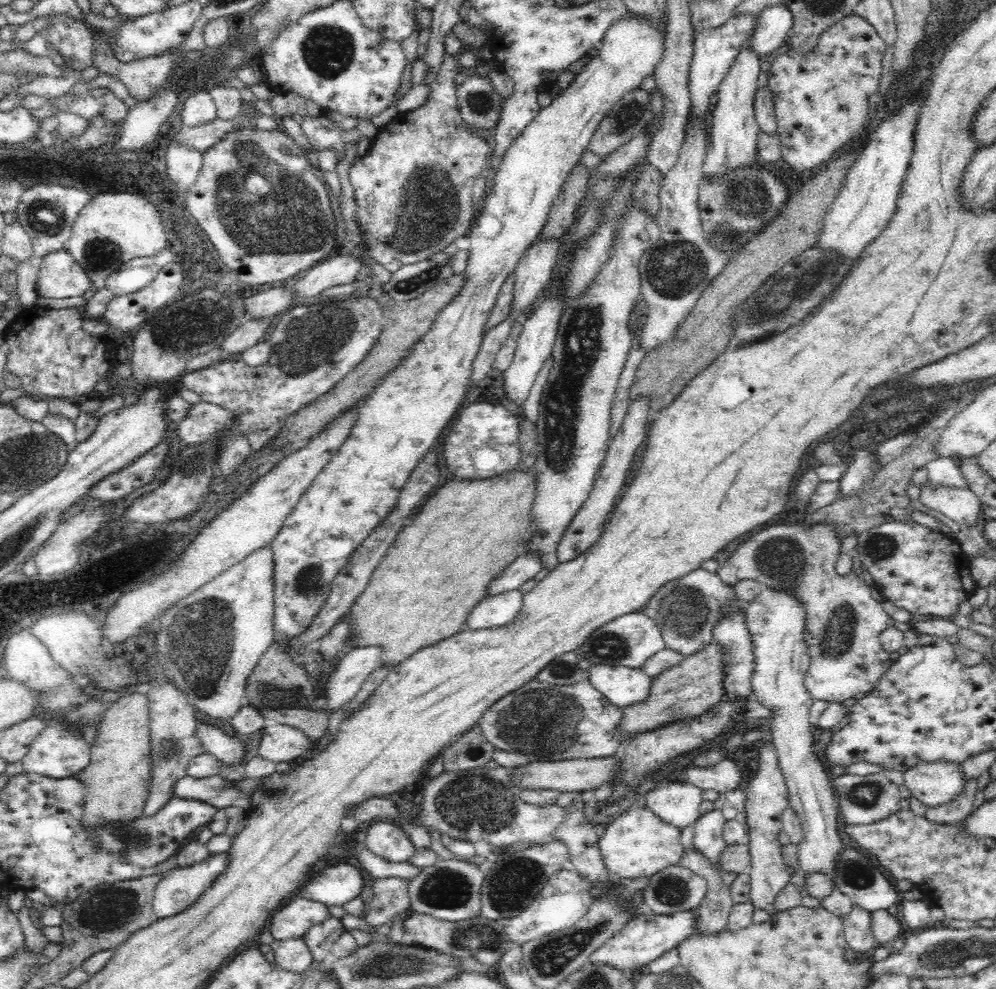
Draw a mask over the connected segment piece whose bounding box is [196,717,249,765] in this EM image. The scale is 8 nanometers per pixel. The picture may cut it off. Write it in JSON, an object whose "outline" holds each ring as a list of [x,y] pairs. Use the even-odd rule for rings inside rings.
{"outline":[[[198,717],[199,722],[196,729],[196,736],[200,738],[200,743],[206,753],[212,754],[224,764],[240,764],[244,757],[244,746],[249,741],[236,737],[234,734],[226,733],[222,727],[210,724],[209,720]]]}

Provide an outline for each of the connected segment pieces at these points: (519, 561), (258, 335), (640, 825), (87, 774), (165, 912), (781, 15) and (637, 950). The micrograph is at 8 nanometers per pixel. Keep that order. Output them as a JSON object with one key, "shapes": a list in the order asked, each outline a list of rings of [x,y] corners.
{"shapes":[[[[533,550],[520,554],[508,567],[499,572],[488,585],[486,595],[494,596],[506,590],[516,590],[529,578],[533,578],[542,566],[539,554]]],[[[272,317],[248,319],[233,331],[218,349],[231,357],[239,357],[244,350],[255,346],[273,323]]],[[[627,809],[610,822],[598,838],[598,849],[609,873],[616,879],[653,876],[663,868],[676,865],[684,847],[680,843],[681,830],[659,820],[650,810]]],[[[125,693],[105,710],[91,750],[91,762],[78,775],[86,785],[84,827],[102,827],[119,821],[124,824],[143,816],[152,786],[152,738],[149,726],[149,700],[143,693]]],[[[228,853],[208,855],[206,860],[187,866],[176,867],[172,874],[163,876],[156,886],[153,898],[154,913],[159,919],[174,916],[194,904],[217,880],[228,866]]],[[[784,4],[764,8],[750,38],[750,49],[760,57],[772,57],[787,45],[791,26],[792,13]]],[[[692,910],[672,914],[642,913],[634,917],[626,926],[609,938],[600,948],[588,956],[588,964],[608,965],[620,971],[633,971],[644,967],[662,956],[671,948],[676,948],[684,938],[688,938],[696,928],[696,916]]]]}

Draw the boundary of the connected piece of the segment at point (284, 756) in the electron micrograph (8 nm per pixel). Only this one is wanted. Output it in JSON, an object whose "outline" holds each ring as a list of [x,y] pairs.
{"outline":[[[266,719],[257,737],[258,755],[271,762],[291,762],[302,758],[306,750],[315,745],[306,734],[290,725],[281,725]]]}

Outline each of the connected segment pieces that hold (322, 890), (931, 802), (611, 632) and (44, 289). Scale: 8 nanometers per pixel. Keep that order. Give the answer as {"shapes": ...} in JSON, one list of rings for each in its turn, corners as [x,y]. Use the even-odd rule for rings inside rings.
{"shapes":[[[[336,864],[322,870],[300,889],[300,897],[326,906],[343,906],[365,888],[362,870],[352,864]]],[[[929,761],[916,763],[904,772],[904,785],[925,806],[940,806],[959,796],[968,780],[962,763]]],[[[642,610],[628,612],[597,628],[576,650],[576,654],[584,654],[591,664],[607,664],[607,666],[628,666],[638,668],[652,654],[666,648],[660,627]]],[[[66,246],[48,251],[38,270],[39,298],[82,297],[92,286],[86,272],[76,263]]]]}

